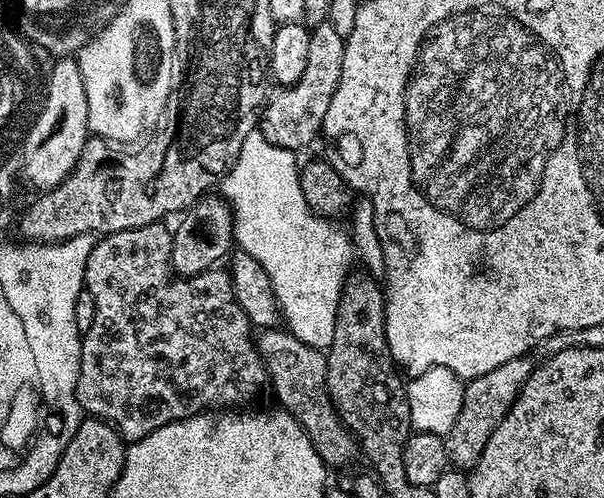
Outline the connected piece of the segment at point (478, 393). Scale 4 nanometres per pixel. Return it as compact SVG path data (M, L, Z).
M525 356L506 360L506 364L498 364L494 372L486 372L486 376L478 376L465 385L465 400L461 411L448 434L443 435L448 461L453 467L468 472L475 466L486 448L486 440L490 440L494 428L502 420L502 416L506 416L518 392L524 387L524 381L532 374L534 362L530 359L531 357Z

